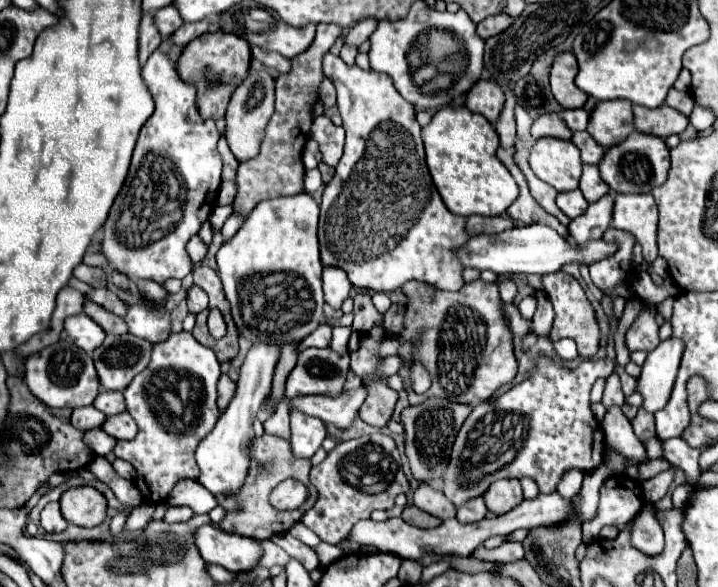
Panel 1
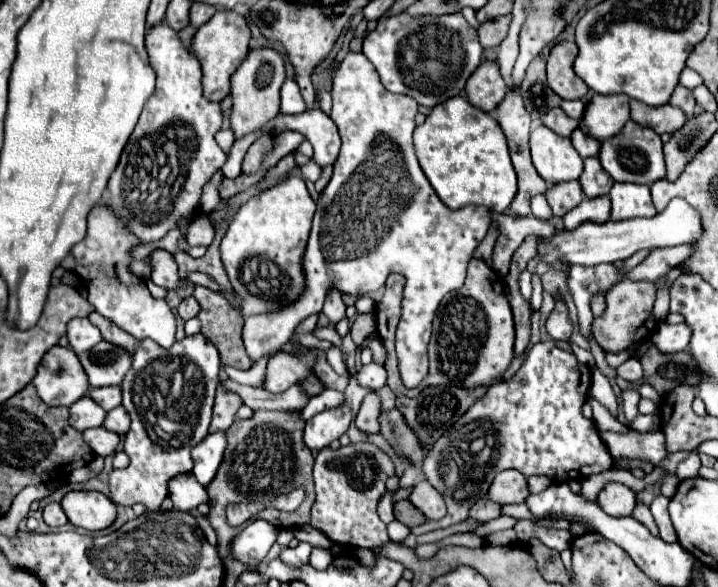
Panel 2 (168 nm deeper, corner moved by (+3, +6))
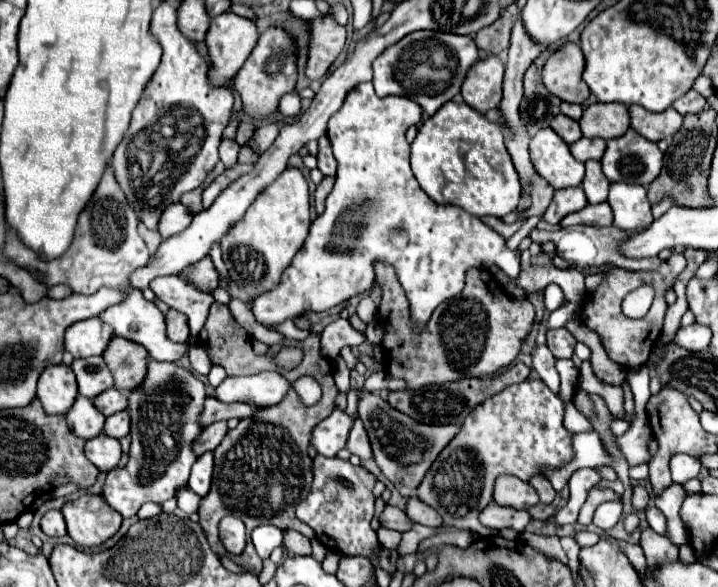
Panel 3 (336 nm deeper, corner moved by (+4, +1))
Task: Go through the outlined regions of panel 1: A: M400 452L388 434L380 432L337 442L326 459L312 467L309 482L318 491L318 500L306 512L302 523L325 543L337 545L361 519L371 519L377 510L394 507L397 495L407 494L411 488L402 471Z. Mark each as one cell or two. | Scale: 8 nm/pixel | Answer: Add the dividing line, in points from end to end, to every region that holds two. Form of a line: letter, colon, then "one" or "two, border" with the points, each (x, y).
A: one

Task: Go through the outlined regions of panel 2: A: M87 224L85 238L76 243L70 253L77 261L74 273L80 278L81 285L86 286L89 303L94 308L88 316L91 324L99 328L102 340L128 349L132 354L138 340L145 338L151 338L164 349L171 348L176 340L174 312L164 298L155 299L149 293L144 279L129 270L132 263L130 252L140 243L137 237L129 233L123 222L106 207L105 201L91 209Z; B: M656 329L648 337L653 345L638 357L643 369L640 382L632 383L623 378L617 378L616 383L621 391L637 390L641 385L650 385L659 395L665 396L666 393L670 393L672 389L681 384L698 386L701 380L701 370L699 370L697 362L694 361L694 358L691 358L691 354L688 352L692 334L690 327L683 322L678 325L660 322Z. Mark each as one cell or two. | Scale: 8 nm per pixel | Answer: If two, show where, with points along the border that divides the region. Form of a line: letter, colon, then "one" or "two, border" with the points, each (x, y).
A: two, border (94, 311), (114, 322), (137, 340)
B: two, border (653, 344), (659, 351), (666, 353), (687, 350)

